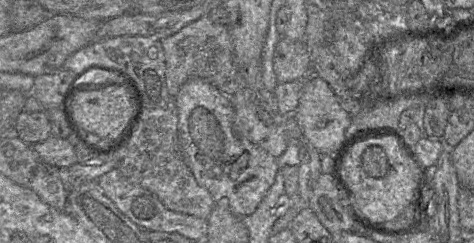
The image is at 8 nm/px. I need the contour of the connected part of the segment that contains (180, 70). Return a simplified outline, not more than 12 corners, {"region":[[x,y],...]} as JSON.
{"region":[[208,16],[161,41],[170,98],[190,78],[241,86],[227,26]]}

